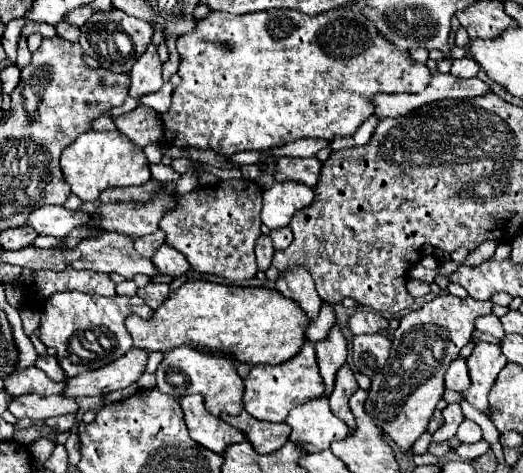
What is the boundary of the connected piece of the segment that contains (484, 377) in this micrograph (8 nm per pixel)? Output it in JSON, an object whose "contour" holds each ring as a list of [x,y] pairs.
{"contour":[[[478,342],[466,360],[468,372],[472,386],[464,392],[466,402],[476,406],[480,412],[486,410],[488,406],[488,394],[490,388],[494,386],[500,370],[506,366],[506,356],[502,356],[500,346],[488,344],[488,342]]]}

